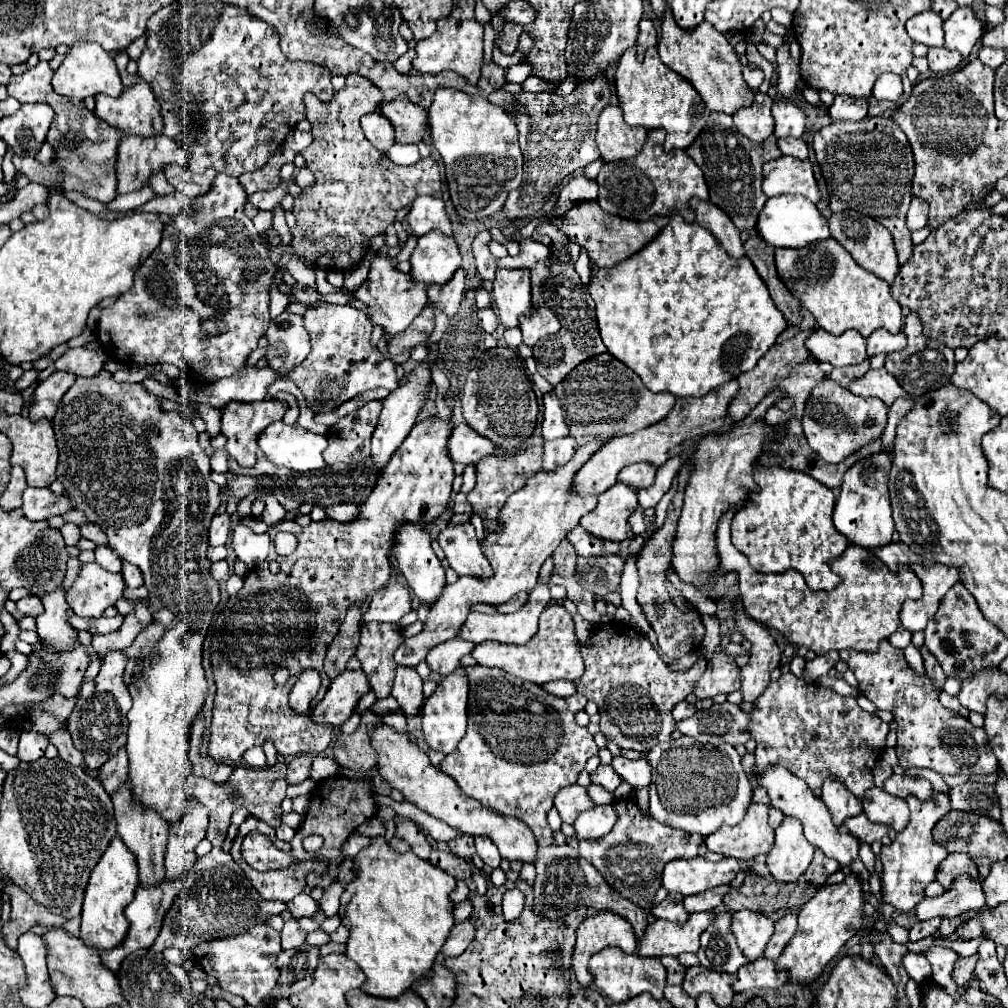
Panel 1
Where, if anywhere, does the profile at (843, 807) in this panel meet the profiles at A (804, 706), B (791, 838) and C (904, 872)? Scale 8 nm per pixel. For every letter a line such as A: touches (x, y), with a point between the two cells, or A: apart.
A: touches (842, 784)
B: apart
C: apart

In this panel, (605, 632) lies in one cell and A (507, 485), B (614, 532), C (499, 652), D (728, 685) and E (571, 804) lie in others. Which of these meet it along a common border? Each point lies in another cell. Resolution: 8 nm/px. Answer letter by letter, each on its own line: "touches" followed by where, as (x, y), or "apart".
A: apart
B: apart
C: touches (583, 662)
D: touches (700, 675)
E: apart

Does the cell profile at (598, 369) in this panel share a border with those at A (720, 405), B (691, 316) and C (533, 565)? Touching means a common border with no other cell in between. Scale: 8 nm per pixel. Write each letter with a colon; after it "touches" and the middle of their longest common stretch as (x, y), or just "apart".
A: touches (647, 426)
B: touches (639, 376)
C: touches (592, 439)

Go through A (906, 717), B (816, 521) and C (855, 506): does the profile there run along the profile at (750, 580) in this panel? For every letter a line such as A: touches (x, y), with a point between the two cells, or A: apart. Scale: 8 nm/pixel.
A: touches (865, 650)
B: touches (800, 574)
C: touches (861, 546)

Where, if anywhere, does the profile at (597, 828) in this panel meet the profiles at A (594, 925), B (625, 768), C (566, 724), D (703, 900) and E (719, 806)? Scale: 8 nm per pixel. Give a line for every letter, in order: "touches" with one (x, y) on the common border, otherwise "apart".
A: apart
B: apart
C: apart
D: apart
E: apart

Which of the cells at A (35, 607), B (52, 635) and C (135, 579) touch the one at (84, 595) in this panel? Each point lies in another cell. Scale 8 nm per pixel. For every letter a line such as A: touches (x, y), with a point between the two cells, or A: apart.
A: apart
B: touches (68, 604)
C: touches (123, 579)

